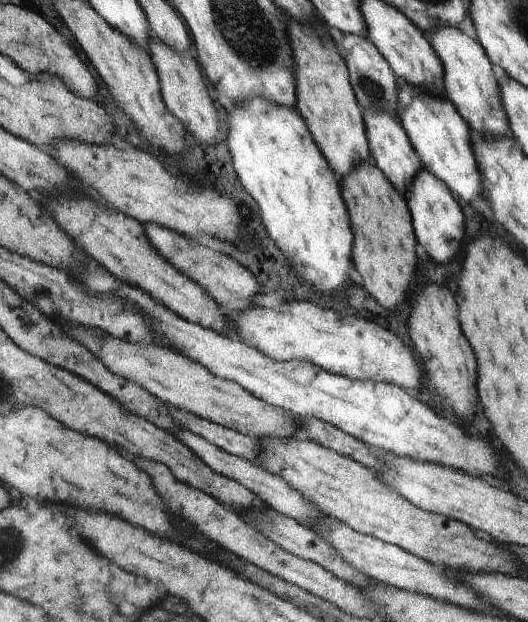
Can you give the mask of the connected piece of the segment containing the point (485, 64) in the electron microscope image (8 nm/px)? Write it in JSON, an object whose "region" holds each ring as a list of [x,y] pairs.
{"region":[[[438,26],[433,33],[426,33],[444,65],[444,93],[465,118],[474,135],[485,138],[505,138],[511,135],[509,121],[500,99],[498,83],[492,65],[482,45],[470,39],[459,27]]]}

